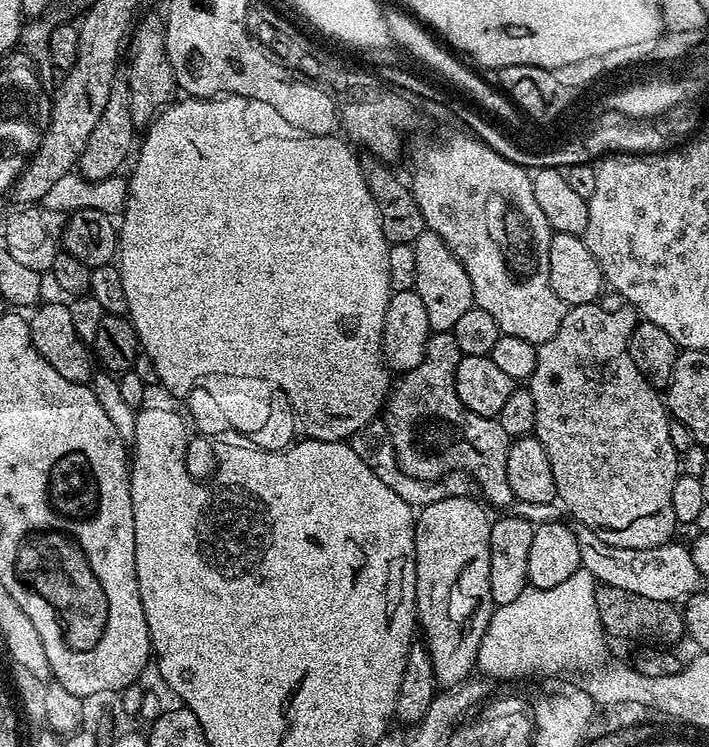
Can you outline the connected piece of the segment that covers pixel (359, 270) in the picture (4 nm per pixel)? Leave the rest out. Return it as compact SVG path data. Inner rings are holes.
M217 96L215 98L180 98L168 104L163 111L146 128L148 137L144 141L139 141L138 151L134 156L134 163L131 165L132 174L128 179L128 200L125 202L124 211L118 220L118 267L122 274L122 290L126 290L127 317L132 321L134 330L140 339L140 346L143 355L154 362L156 379L159 387L164 387L172 396L187 398L197 387L199 376L245 376L248 380L265 380L265 385L273 389L285 391L289 402L295 412L299 427L303 435L310 440L342 440L351 441L352 435L358 430L362 430L372 420L381 415L384 402L388 399L390 391L390 369L384 363L384 323L388 313L388 303L392 297L392 287L390 286L390 270L386 264L386 254L388 253L389 242L382 234L382 222L378 214L378 206L374 206L374 198L366 186L364 177L365 165L360 164L360 160L355 156L353 145L347 139L339 135L330 136L310 136L303 134L290 134L285 127L282 114L278 110L268 105L266 101L258 101L245 96Z

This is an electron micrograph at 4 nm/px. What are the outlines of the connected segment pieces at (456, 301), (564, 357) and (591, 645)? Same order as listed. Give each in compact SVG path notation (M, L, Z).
M425 230L416 239L414 254L418 265L414 290L426 306L426 318L430 318L432 332L451 332L454 326L458 326L466 310L474 307L470 278L462 262L458 262L456 255L446 246L446 242L442 242L442 238L438 238L438 234Z
M603 303L573 304L565 311L562 318L562 326L558 326L558 334L550 338L545 344L536 349L536 365L531 380L527 381L526 387L531 392L536 403L536 439L542 442L546 450L546 458L550 458L550 470L554 474L554 486L556 487L556 500L573 516L577 525L594 530L602 542L610 542L610 546L622 546L634 550L646 550L657 548L669 543L672 536L678 531L674 506L672 505L672 491L674 482L682 475L680 468L681 453L674 450L674 442L670 442L670 413L665 401L658 393L657 385L646 379L634 366L634 358L628 353L628 343L632 328L638 322L638 313L631 306L620 306L624 308L603 308Z
M585 568L570 574L561 585L538 588L528 585L514 601L497 605L493 609L486 634L479 644L477 667L489 679L510 680L532 674L560 674L576 672L584 677L582 684L600 684L604 676L611 672L608 663L608 635L602 626L598 613L597 594L598 581Z

